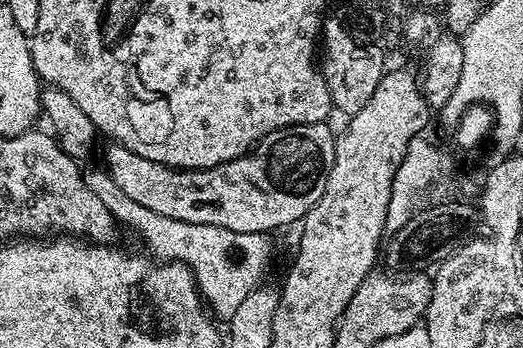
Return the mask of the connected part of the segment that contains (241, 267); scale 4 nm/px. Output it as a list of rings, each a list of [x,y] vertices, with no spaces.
[[[104,170],[85,173],[86,185],[104,206],[113,214],[119,225],[127,224],[142,235],[142,240],[151,248],[159,261],[181,260],[192,270],[194,280],[198,283],[198,292],[209,311],[218,318],[229,318],[236,314],[236,306],[252,294],[252,290],[263,283],[262,275],[266,272],[266,259],[270,256],[270,244],[263,233],[240,234],[224,226],[204,226],[196,222],[180,222],[176,218],[164,218],[140,202],[127,198],[120,191],[120,186]]]

